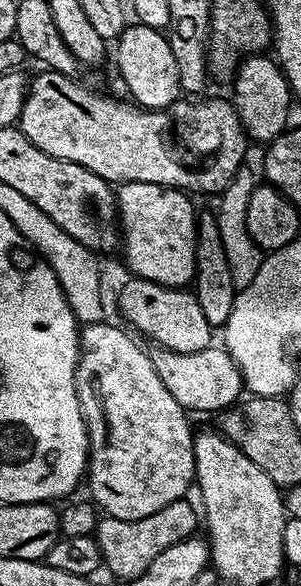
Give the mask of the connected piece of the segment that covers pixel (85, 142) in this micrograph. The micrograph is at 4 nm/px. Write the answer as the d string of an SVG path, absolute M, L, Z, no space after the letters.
M44 69L42 73L30 79L27 99L17 126L30 142L37 144L37 148L49 156L81 164L81 168L89 168L89 172L112 184L144 182L169 186L192 195L218 195L230 184L240 166L244 165L246 158L243 157L247 154L249 137L238 112L226 97L180 100L160 110L144 110L130 101L127 103L118 102L115 98L102 98L78 86L74 77L58 74L56 70Z

